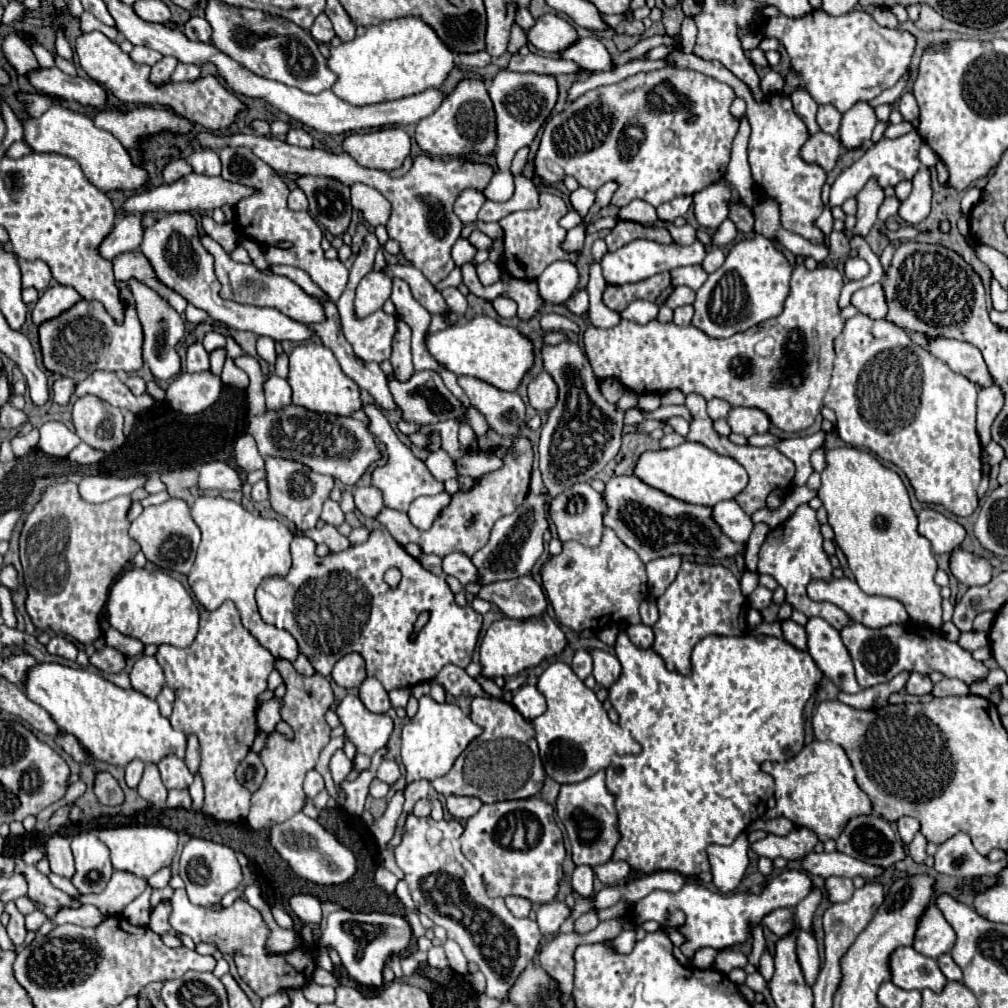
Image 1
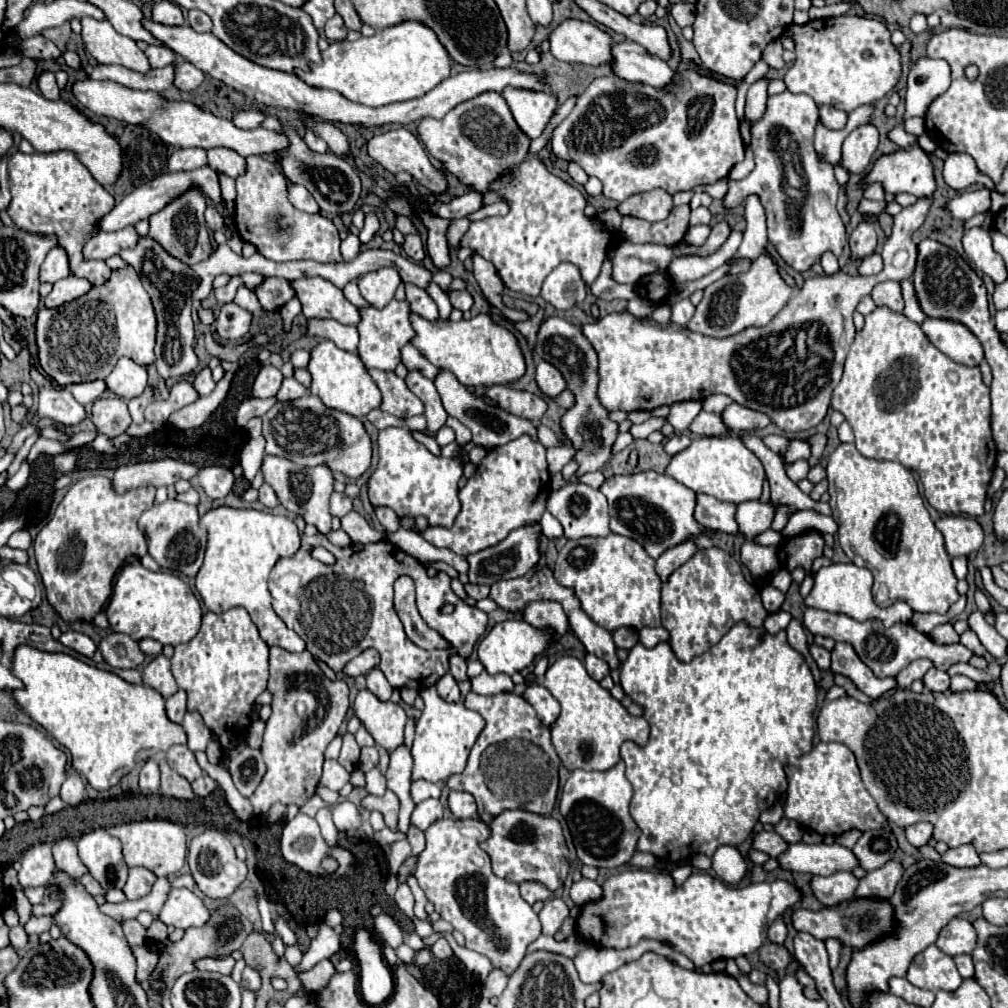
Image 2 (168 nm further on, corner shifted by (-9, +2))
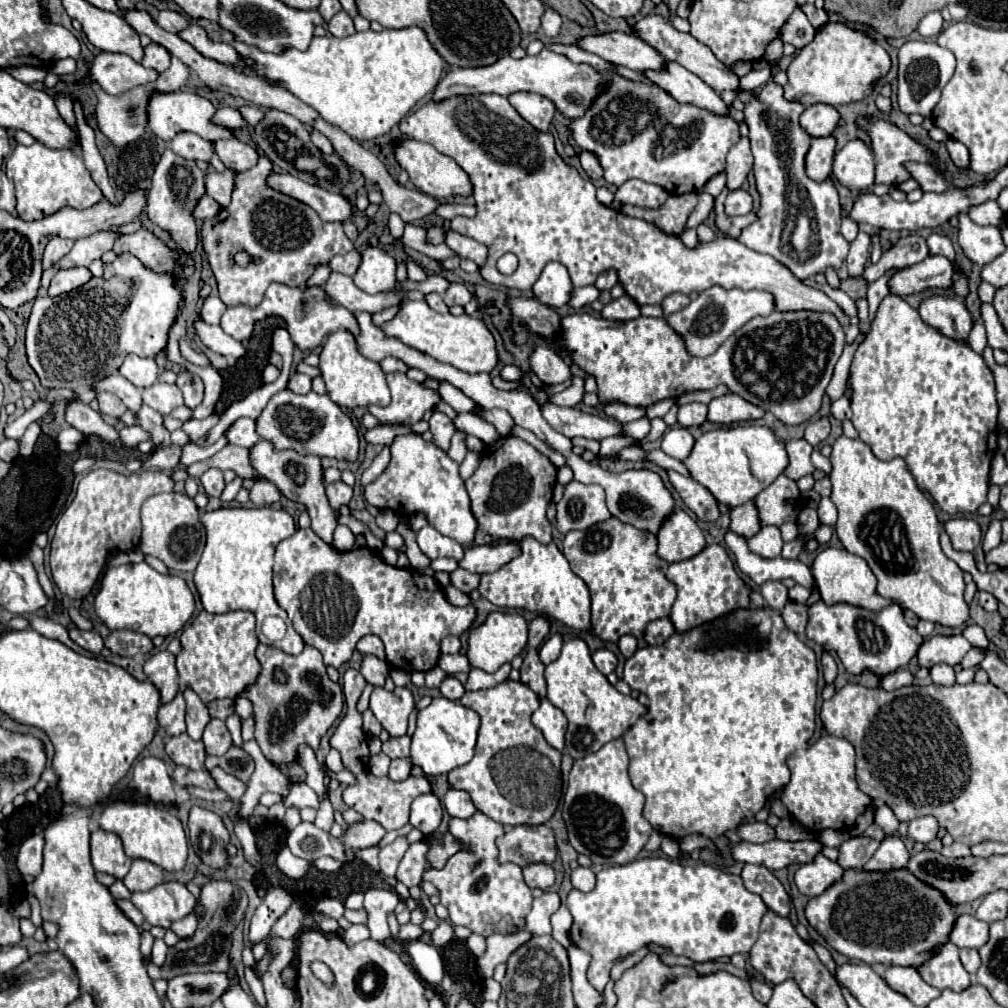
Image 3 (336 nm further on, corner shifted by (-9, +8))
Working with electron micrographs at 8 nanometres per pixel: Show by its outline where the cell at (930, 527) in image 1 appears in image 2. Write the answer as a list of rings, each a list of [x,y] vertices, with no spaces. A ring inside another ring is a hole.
[[[943,516],[935,526],[945,536],[945,548],[949,556],[967,556],[983,544],[983,530],[973,518],[961,516]]]

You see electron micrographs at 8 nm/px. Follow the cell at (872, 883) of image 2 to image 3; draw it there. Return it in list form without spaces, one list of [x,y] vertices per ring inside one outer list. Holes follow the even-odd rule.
[[[885,836],[871,860],[863,866],[867,870],[895,870],[905,868],[909,862],[909,852],[899,836]]]

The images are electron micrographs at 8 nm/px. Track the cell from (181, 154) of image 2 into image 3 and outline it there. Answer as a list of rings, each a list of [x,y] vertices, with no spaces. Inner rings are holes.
[[[179,132],[171,140],[169,148],[175,154],[179,154],[179,156],[183,156],[187,160],[205,160],[205,162],[209,162],[211,156],[213,156],[211,144],[207,140],[203,140],[201,136],[193,134],[193,132]]]

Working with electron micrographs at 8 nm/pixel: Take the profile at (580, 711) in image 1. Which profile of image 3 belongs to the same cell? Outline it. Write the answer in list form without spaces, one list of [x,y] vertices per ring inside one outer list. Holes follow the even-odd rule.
[[[581,638],[565,642],[559,658],[545,668],[545,680],[549,702],[557,706],[569,720],[565,750],[575,760],[593,754],[603,744],[623,736],[623,732],[647,712],[647,708],[639,700],[617,692],[615,686],[609,684],[609,680],[595,668],[589,646]]]

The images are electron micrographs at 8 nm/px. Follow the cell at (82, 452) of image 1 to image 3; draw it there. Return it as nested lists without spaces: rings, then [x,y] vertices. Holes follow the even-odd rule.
[[[157,382],[149,388],[145,388],[143,400],[155,402],[155,410],[161,414],[169,414],[173,408],[183,404],[183,396],[181,396],[179,388],[175,388],[175,384],[163,384],[163,382]]]

